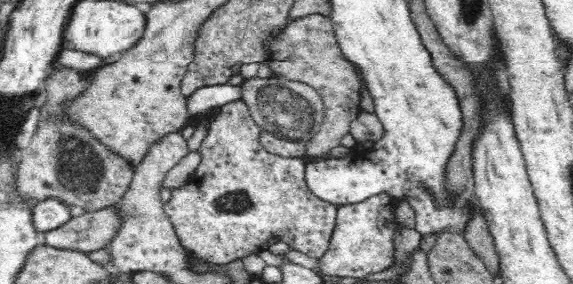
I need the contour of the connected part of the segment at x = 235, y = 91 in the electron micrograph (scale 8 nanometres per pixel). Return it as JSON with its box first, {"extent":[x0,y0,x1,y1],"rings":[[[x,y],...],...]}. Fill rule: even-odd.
{"extent":[187,84,242,117],"rings":[[[241,84],[210,85],[198,88],[187,99],[187,112],[189,117],[198,117],[202,113],[208,113],[214,107],[222,107],[242,97]]]}

